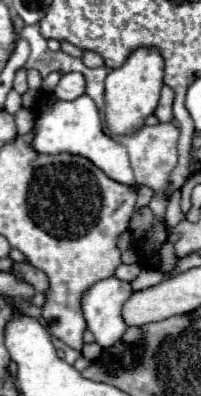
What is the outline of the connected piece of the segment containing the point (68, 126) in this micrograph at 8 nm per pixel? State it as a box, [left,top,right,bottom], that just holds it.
[30,94,136,184]

